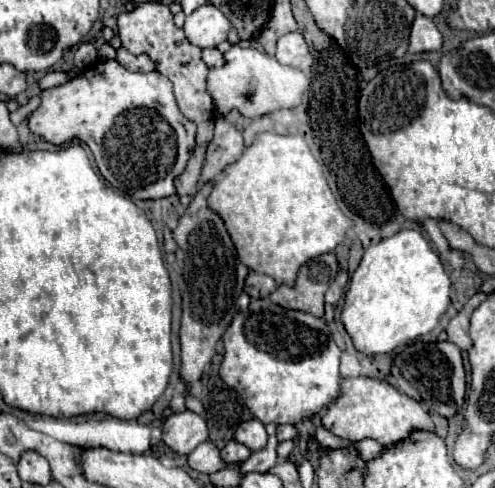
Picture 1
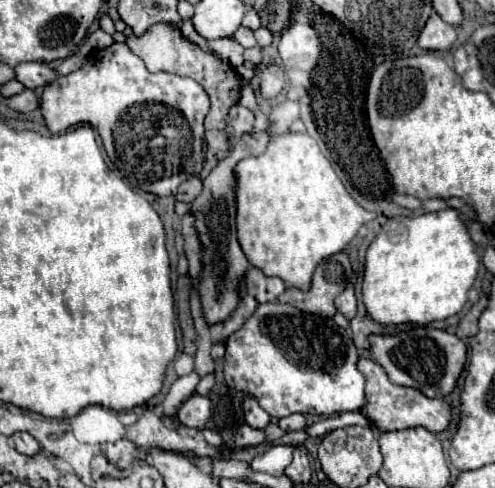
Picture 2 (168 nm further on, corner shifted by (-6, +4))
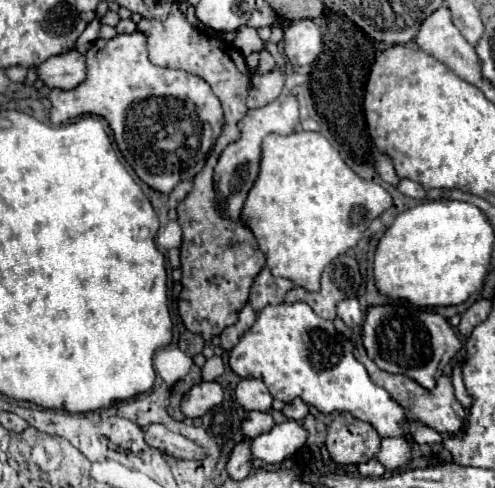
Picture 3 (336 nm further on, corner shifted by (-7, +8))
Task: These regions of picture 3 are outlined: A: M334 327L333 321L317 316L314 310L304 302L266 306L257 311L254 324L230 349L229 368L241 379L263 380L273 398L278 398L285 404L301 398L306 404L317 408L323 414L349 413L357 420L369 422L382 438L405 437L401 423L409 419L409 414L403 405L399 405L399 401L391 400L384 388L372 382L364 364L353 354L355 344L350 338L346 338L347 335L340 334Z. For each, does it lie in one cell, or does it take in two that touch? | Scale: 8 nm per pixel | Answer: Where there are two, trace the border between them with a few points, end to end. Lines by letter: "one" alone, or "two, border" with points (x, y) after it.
A: one

